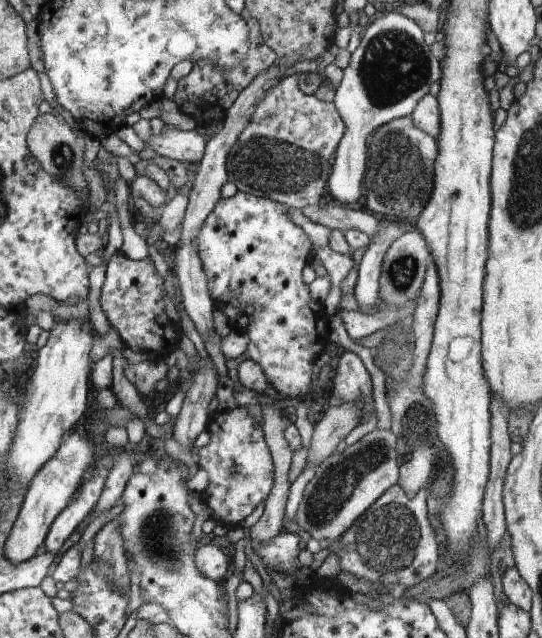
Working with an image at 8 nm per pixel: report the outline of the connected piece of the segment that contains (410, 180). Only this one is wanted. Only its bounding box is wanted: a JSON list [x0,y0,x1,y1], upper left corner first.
[364,115,439,223]

